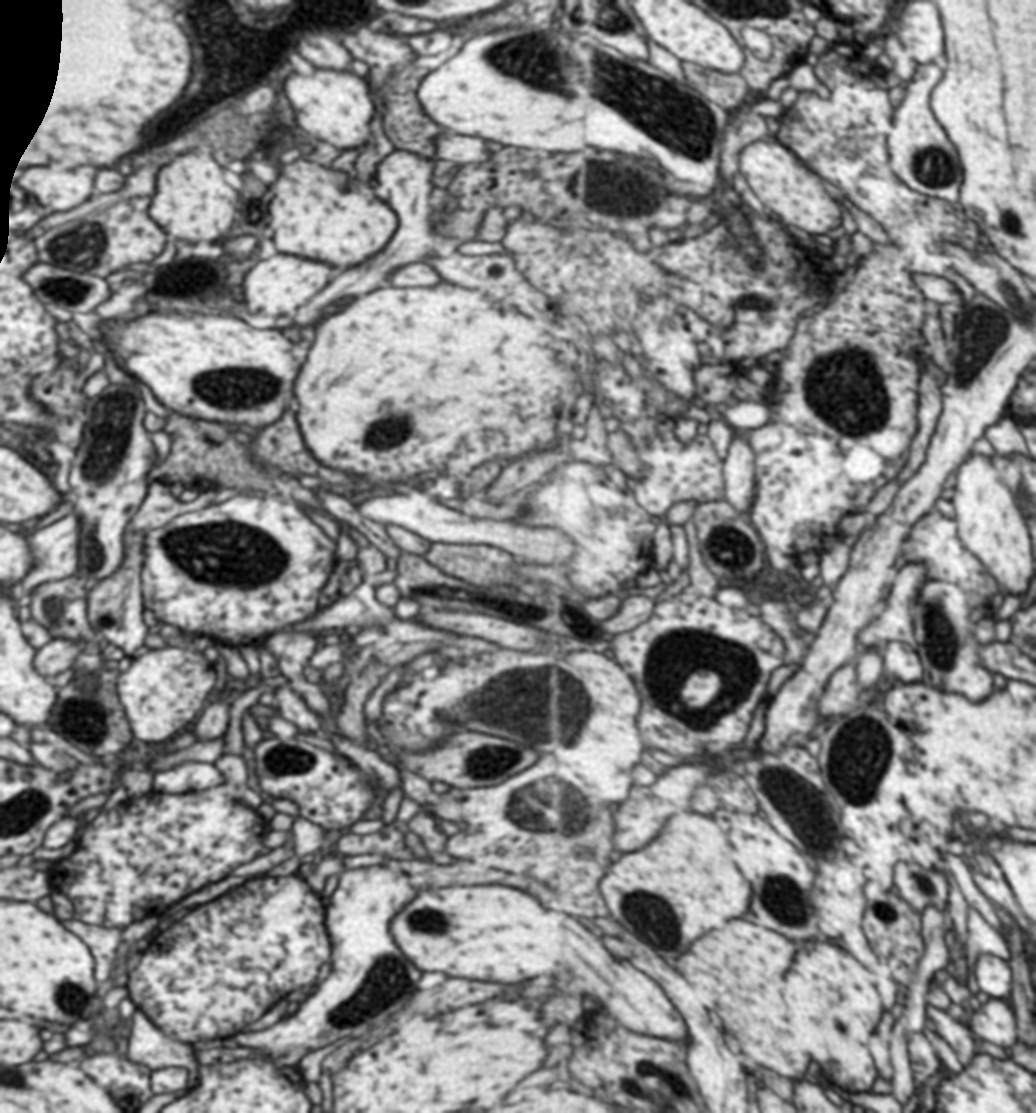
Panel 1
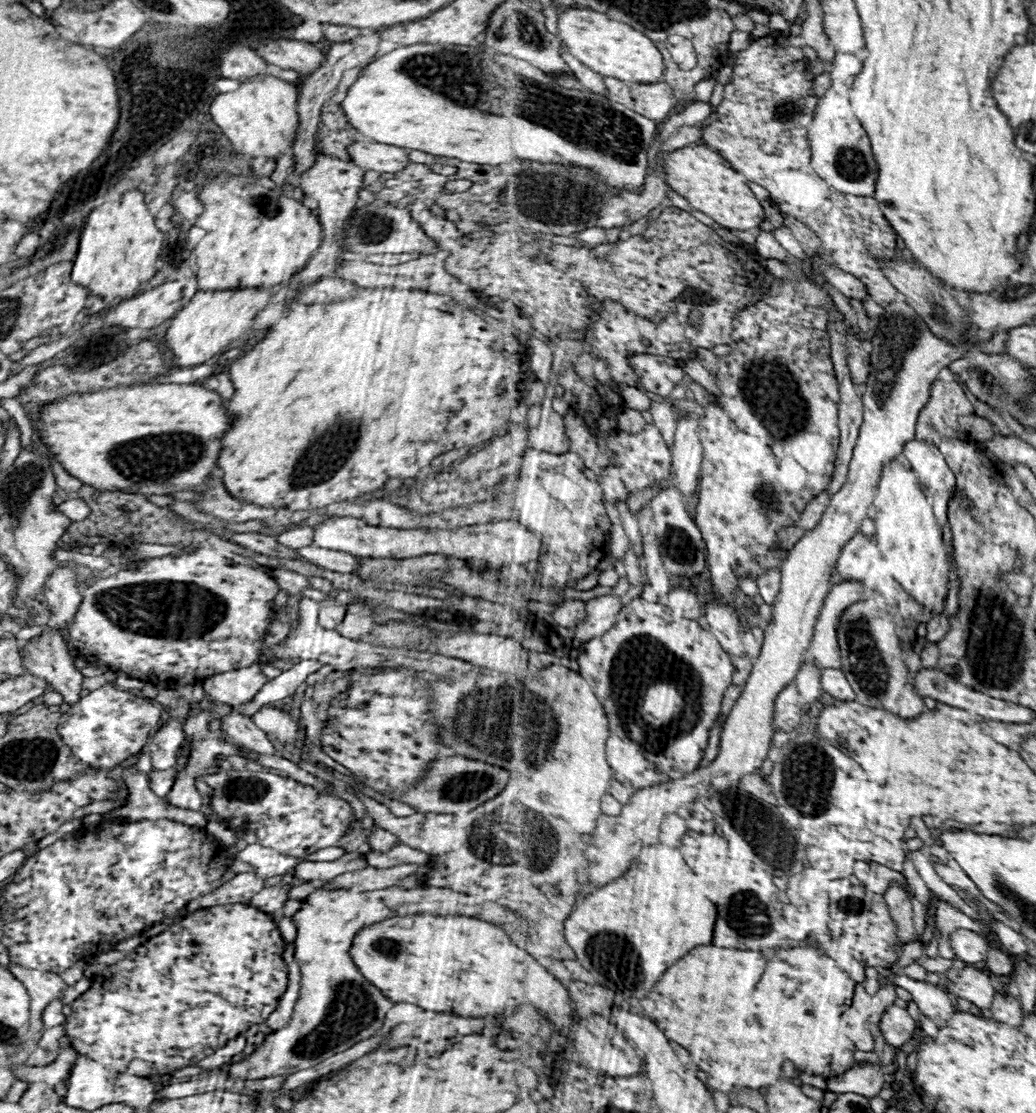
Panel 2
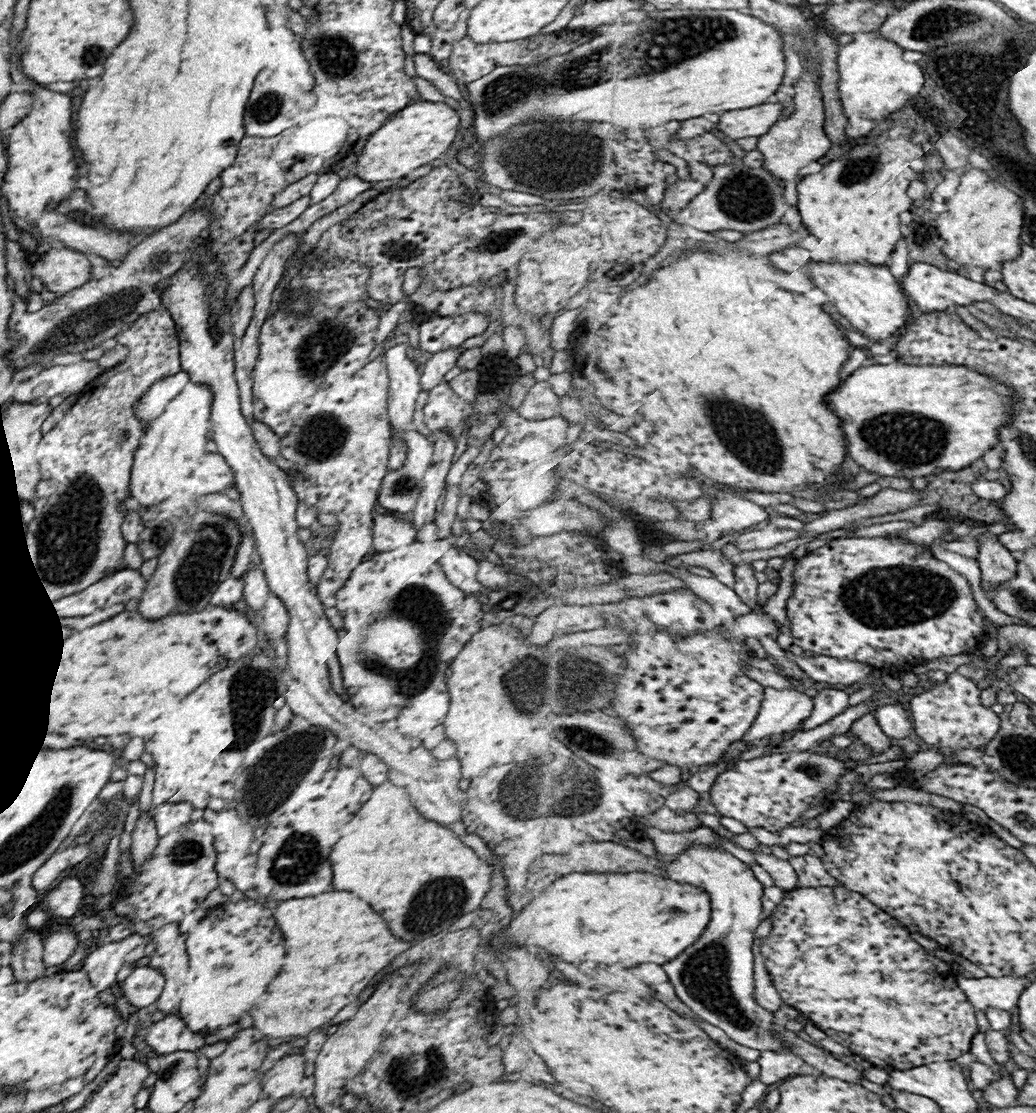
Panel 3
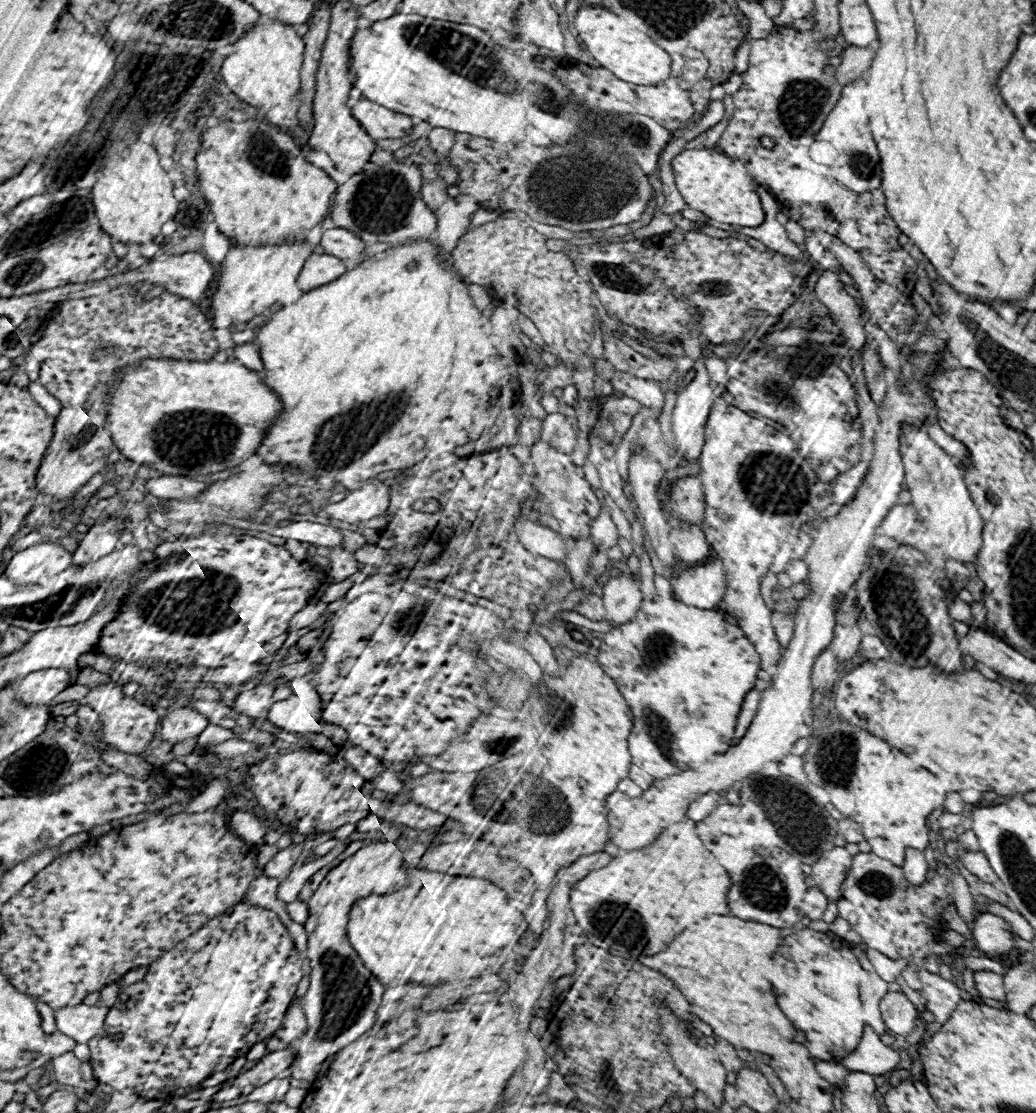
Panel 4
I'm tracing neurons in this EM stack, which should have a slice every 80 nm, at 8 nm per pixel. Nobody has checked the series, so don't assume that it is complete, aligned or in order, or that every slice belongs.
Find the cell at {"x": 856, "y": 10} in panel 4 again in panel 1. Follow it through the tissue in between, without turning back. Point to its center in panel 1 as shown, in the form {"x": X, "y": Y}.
{"x": 921, "y": 30}

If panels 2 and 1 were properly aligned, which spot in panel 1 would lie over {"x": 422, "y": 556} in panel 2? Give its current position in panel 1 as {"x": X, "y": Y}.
{"x": 472, "y": 544}

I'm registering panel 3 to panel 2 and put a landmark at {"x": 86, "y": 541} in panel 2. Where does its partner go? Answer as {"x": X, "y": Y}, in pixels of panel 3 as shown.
{"x": 975, "y": 524}

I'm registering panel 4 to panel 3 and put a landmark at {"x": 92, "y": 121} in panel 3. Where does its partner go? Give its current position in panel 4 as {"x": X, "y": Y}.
{"x": 1030, "y": 183}

